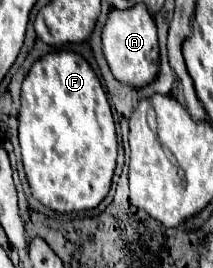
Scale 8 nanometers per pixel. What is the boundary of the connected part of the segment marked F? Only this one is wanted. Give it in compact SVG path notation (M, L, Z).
M57 51L33 63L21 89L19 143L31 193L45 207L59 213L71 213L93 209L105 199L111 187L117 159L115 123L101 81L79 53Z

